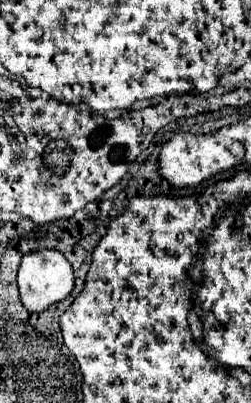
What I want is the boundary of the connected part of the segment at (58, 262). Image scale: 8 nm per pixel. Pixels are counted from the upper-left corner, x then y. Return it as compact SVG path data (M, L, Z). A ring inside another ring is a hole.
M44 249L30 253L22 259L22 265L18 269L18 289L20 289L20 301L30 313L44 313L48 307L64 301L74 287L74 277L72 277L72 267L60 255L60 251L54 249Z

